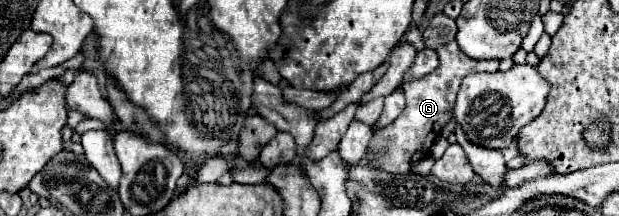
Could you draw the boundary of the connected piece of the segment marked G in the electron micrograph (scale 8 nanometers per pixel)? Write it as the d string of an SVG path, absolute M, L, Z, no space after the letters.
M455 41L439 45L439 67L421 79L403 83L407 107L389 127L375 133L369 141L369 151L373 153L373 157L377 157L379 169L391 175L409 173L411 165L427 155L429 147L437 141L441 129L451 121L451 109L455 105L455 97L463 77L487 69L499 69L499 61L475 61L467 57Z

